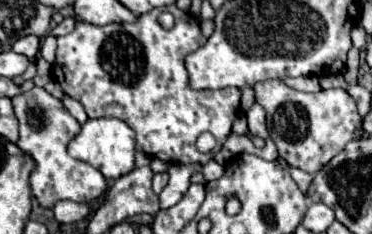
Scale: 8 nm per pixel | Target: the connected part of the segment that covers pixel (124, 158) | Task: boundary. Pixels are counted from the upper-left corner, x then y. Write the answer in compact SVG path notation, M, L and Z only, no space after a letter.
M89 118L81 126L79 134L69 142L67 152L77 160L83 160L83 162L95 166L105 178L115 180L133 170L135 132L119 118Z

